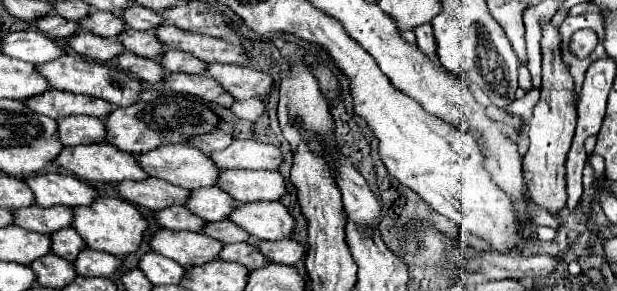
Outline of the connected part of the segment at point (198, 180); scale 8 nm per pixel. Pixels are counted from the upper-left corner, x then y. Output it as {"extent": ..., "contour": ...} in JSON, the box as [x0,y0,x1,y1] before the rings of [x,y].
{"extent":[136,144,220,190],"contour":[[[188,144],[158,146],[156,150],[136,154],[136,162],[146,174],[186,190],[214,186],[220,172],[204,152]]]}

